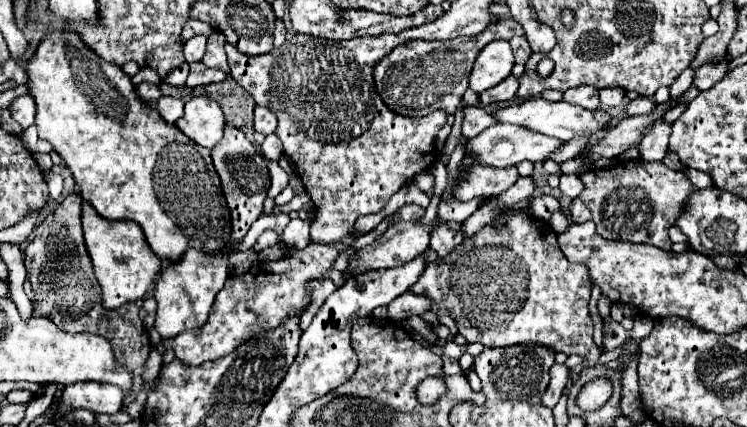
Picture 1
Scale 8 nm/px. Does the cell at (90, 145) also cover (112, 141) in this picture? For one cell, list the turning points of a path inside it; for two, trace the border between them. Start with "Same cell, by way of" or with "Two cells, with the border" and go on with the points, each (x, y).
Same cell, by way of (101, 146)

